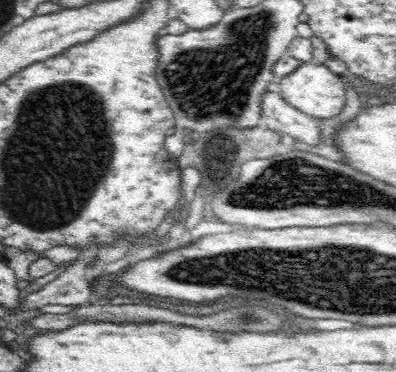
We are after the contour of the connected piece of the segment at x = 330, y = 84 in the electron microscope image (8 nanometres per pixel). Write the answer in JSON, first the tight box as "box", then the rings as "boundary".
{"box":[279,61,345,118],"boundary":[[[298,61],[295,67],[281,75],[279,79],[280,96],[293,107],[300,109],[310,117],[330,118],[340,112],[345,100],[344,84],[329,68],[312,65],[311,61]]]}

